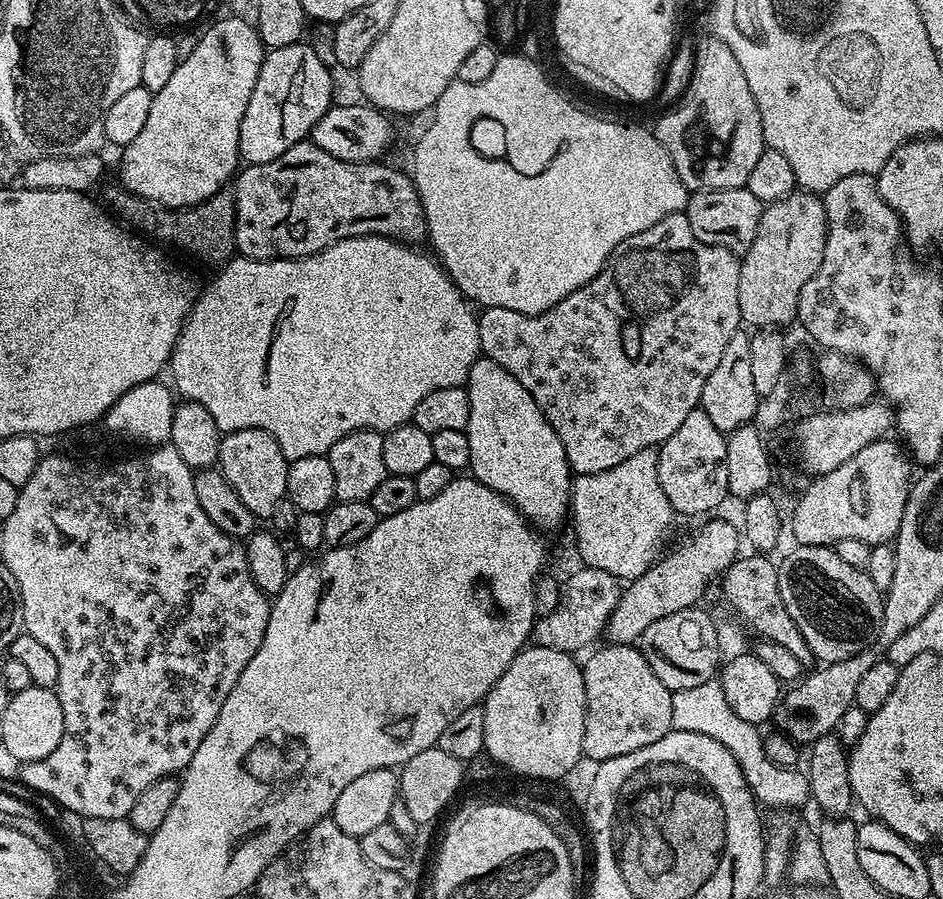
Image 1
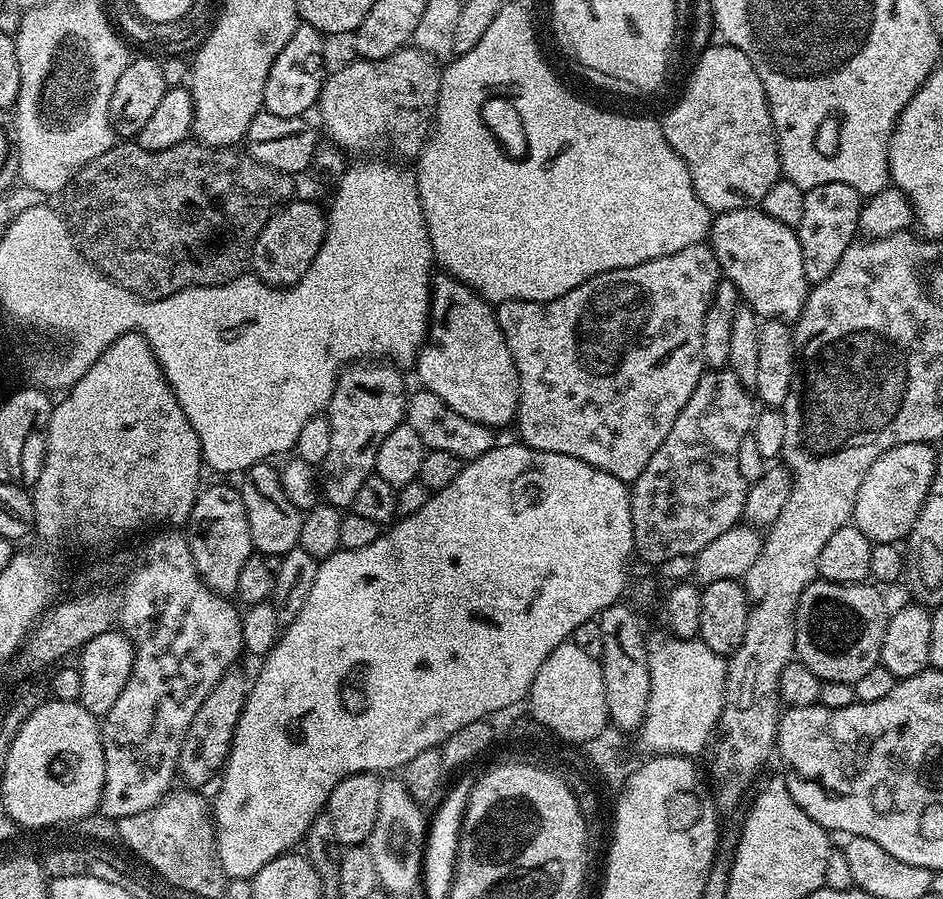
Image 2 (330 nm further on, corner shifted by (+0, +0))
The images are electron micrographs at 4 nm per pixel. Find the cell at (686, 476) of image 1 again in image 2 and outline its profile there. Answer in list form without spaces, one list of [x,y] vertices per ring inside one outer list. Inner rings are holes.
[[[728,368],[705,371],[698,386],[694,386],[694,394],[690,394],[690,402],[686,402],[682,414],[674,418],[666,442],[654,450],[654,458],[646,462],[646,470],[642,470],[631,485],[632,547],[637,557],[641,556],[653,566],[665,564],[668,560],[692,558],[710,546],[718,534],[726,534],[726,530],[741,523],[750,486],[738,471],[738,446],[749,439],[757,411],[753,393],[744,387],[738,374]]]

